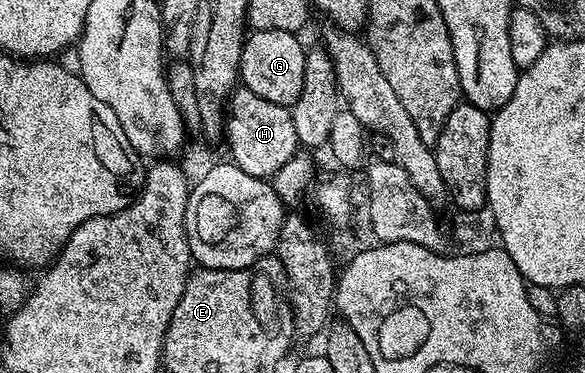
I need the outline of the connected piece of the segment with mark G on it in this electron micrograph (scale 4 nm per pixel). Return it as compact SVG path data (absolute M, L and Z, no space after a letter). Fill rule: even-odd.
M252 31L247 34L242 59L240 81L243 88L270 99L270 103L291 106L302 95L302 75L306 75L306 45L295 33L286 31Z

